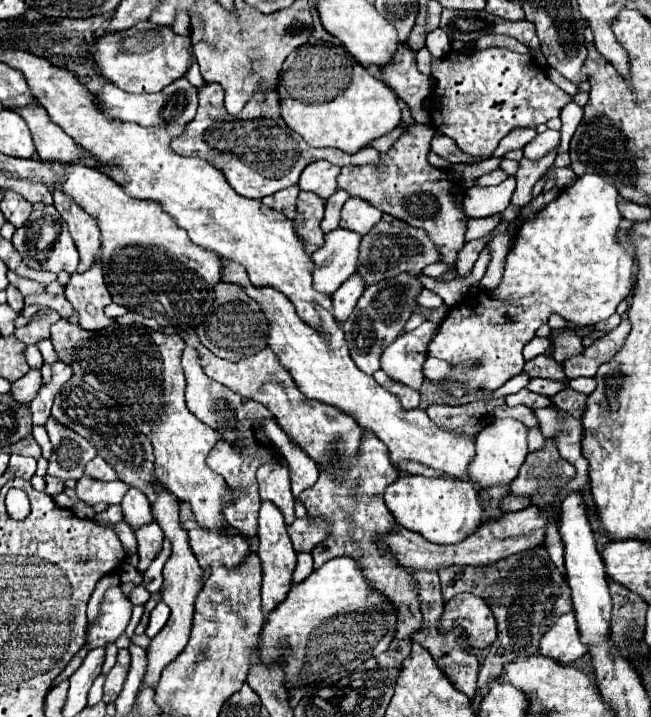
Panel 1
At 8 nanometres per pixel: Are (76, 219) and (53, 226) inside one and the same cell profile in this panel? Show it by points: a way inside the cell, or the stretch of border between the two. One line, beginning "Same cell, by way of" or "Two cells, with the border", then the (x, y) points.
Two cells, with the border (54, 205), (60, 217), (63, 218), (64, 223), (67, 223), (69, 234), (80, 254), (80, 262), (76, 273)

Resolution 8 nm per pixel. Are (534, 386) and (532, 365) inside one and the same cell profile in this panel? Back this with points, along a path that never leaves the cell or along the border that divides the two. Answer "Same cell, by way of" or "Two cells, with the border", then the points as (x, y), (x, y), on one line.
Two cells, with the border (530, 378), (537, 377), (546, 378), (549, 380), (556, 380), (559, 382), (566, 381)

